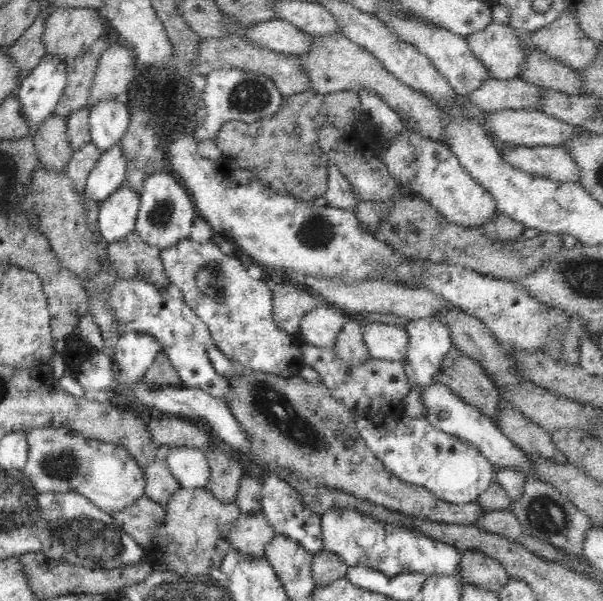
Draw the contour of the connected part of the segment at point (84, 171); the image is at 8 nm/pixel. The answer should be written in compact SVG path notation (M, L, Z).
M93 141L83 145L79 150L74 151L66 166L66 173L71 181L72 188L79 194L83 194L87 179L95 168L101 151Z

